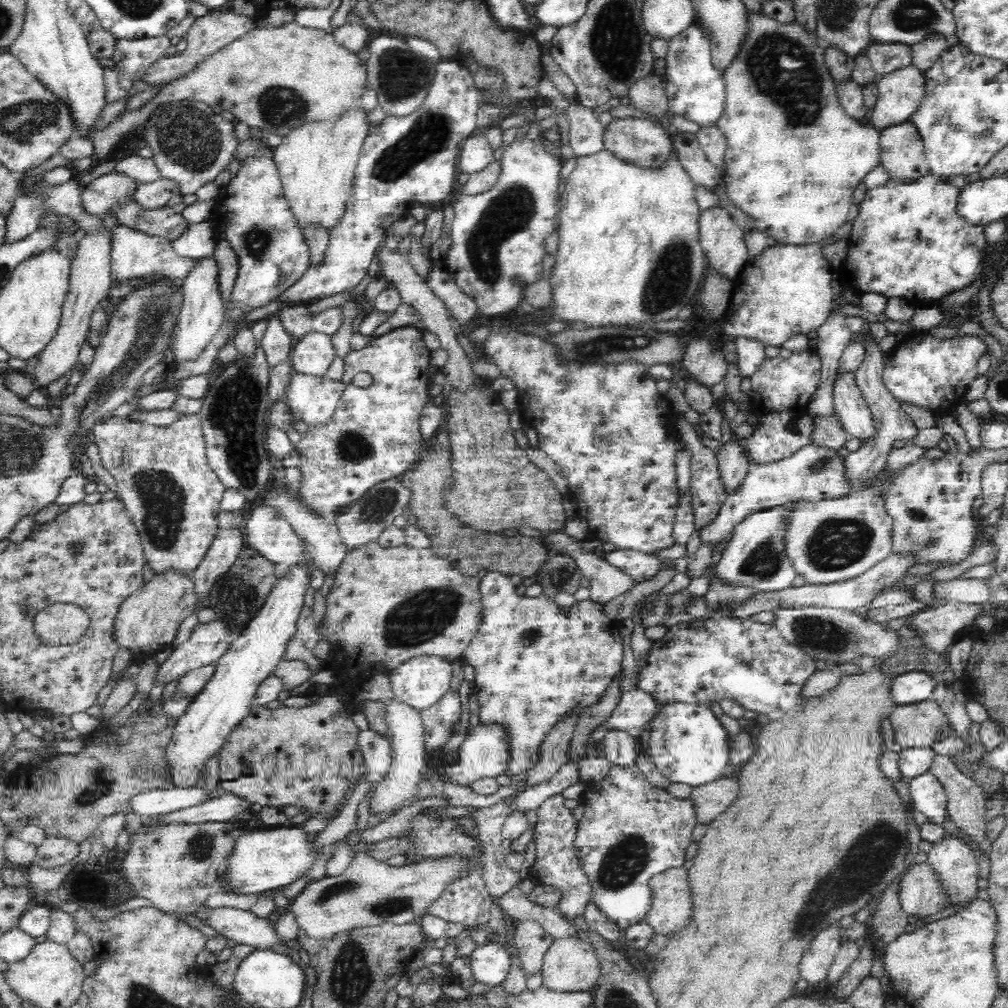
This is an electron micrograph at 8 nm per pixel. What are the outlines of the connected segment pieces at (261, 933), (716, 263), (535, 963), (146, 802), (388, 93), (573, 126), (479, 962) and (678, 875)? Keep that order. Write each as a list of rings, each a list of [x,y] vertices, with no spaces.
[[[202,904],[191,916],[237,945],[256,946],[259,950],[266,950],[281,943],[275,925],[268,925],[265,919],[258,918],[248,910],[206,908],[206,904]]]
[[[717,207],[701,211],[699,218],[699,243],[708,260],[707,266],[711,272],[725,280],[734,280],[744,270],[744,265],[749,261],[750,255],[744,241],[745,232],[732,220],[731,215],[724,207]]]
[[[518,920],[512,950],[522,963],[526,976],[540,972],[543,957],[553,942],[550,936],[536,920]]]
[[[174,786],[171,789],[150,790],[130,798],[130,810],[140,815],[168,814],[196,806],[210,797],[210,789],[190,786]]]
[[[379,36],[368,45],[370,58],[367,66],[367,87],[375,90],[379,106],[387,116],[408,116],[416,112],[430,90],[436,73],[436,64],[420,54],[412,52],[404,39]]]
[[[575,100],[567,108],[569,142],[576,157],[590,156],[604,149],[603,127],[594,110]]]
[[[489,940],[470,958],[474,980],[491,988],[501,985],[510,972],[511,949],[503,942]]]
[[[686,868],[668,869],[664,873],[656,874],[650,878],[648,885],[652,902],[645,922],[656,934],[670,934],[672,930],[676,930],[676,926],[680,926],[680,922],[688,922],[688,918],[692,918],[693,903]]]

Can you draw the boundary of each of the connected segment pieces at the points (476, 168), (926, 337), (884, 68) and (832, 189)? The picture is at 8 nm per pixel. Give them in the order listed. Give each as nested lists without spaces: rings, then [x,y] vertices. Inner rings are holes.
[[[474,135],[468,137],[462,149],[459,150],[460,162],[458,168],[464,174],[474,174],[484,170],[494,159],[494,150],[490,148],[484,136]]]
[[[916,332],[891,351],[881,381],[898,403],[920,406],[933,414],[949,414],[960,404],[967,403],[966,389],[979,376],[977,364],[986,354],[986,344],[977,336],[934,338],[928,332]]]
[[[872,42],[864,51],[864,55],[870,60],[871,67],[877,79],[912,65],[911,46],[900,43],[876,43]]]
[[[751,11],[748,12],[748,15],[750,15],[750,36],[744,42],[743,50],[736,61],[723,71],[724,82],[726,83],[726,102],[724,112],[716,124],[727,140],[723,154],[723,167],[721,168],[723,185],[725,186],[726,197],[728,197],[726,201],[745,212],[755,222],[756,229],[775,238],[778,243],[800,246],[820,243],[824,238],[834,236],[836,230],[848,220],[848,210],[855,203],[856,186],[868,172],[880,165],[880,158],[882,158],[880,131],[869,126],[866,122],[859,122],[846,114],[835,91],[836,82],[824,67],[824,46],[816,35],[808,34],[796,22],[780,24],[763,13]]]

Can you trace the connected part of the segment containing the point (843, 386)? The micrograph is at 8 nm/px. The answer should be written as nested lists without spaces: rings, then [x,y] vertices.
[[[842,371],[836,375],[833,404],[843,430],[866,444],[874,434],[874,420],[856,383],[855,371]]]

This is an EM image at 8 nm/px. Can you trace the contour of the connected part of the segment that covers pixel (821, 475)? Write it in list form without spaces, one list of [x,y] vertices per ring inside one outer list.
[[[804,446],[804,449],[798,450],[792,457],[784,458],[784,461],[765,466],[751,465],[748,477],[742,486],[738,486],[736,494],[728,496],[720,507],[718,516],[700,530],[700,539],[702,542],[710,542],[714,548],[718,540],[728,536],[754,513],[800,501],[815,503],[844,498],[856,490],[856,487],[850,487],[850,480],[845,457],[826,446]]]

